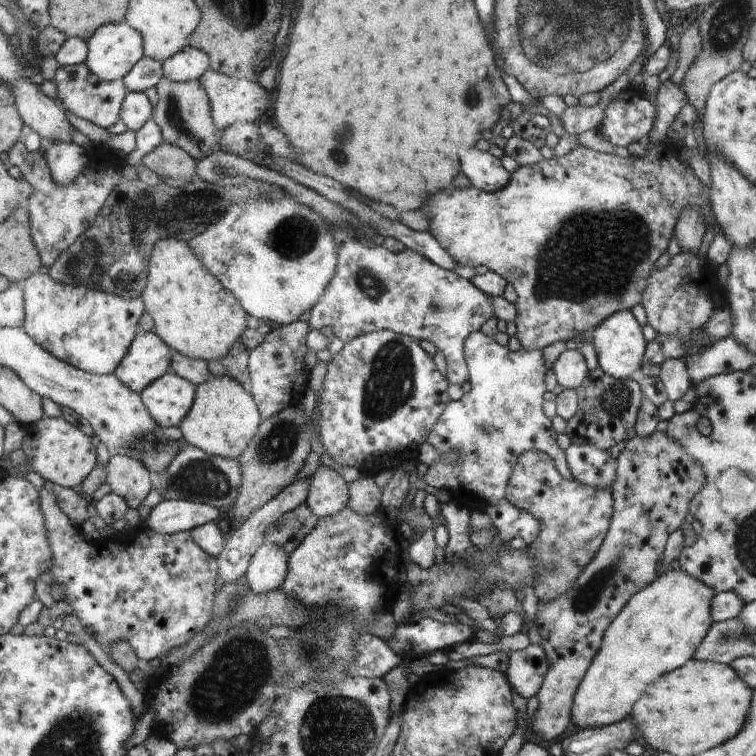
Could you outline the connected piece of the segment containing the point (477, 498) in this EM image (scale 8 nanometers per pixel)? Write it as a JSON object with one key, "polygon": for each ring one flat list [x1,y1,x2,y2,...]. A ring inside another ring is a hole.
{"polygon":[[481,330,468,336,464,354,466,354,468,370,470,370,471,390,464,394,459,401,452,401,447,406,446,411,439,418,438,424,435,425,434,431,428,437,428,442,436,448,440,455,448,454,450,450,456,450,458,462,452,463,438,457,429,466,424,480,425,482,432,480,434,482,432,486,436,486,438,490,446,488,450,492,452,500,460,501,468,508,488,514,504,543,511,541,528,546,540,537,540,522,535,515,514,506,507,498,508,481,512,476,515,462,519,460,521,454,534,449,551,458,562,478,566,480,573,478,565,451,560,449,556,441,558,434,552,422,542,412,542,396,546,392,544,376,550,367,544,363,541,350,529,351,521,348,514,352,508,347,500,345,494,337,484,334]]}

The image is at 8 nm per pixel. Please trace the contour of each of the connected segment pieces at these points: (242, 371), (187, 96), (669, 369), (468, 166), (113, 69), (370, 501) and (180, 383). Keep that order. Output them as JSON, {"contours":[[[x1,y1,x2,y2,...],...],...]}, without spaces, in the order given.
{"contours":[[[241,340,236,341,236,350,232,350,232,354,228,354,228,358,222,357,208,362,210,372,214,377,227,376,236,379,236,382,249,389,251,375,248,349]],[[162,77,156,85,158,102,155,106,156,124,161,128,161,135,166,143,172,143,187,151,197,161,218,150,220,132,215,127,211,113,211,101,199,79,179,83]],[[676,357,666,359,660,367,659,377,665,386,668,399,675,402,693,386,687,364,684,359]],[[478,148,464,150,460,162,464,162,464,174,478,190,493,193,506,188,511,180,511,174,501,160,488,151]],[[125,22,101,26,89,45,88,65,105,81,123,79,130,68,146,56,143,35]],[[362,474,349,486,349,503,347,504,358,514,369,515,381,508,382,491,376,484,373,474]],[[164,373,141,392,144,406,161,427,178,427,190,412,194,383,176,373]]]}

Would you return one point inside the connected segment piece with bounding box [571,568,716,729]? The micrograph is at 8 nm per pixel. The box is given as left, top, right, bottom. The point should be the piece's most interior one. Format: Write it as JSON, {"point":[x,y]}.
{"point":[660,628]}

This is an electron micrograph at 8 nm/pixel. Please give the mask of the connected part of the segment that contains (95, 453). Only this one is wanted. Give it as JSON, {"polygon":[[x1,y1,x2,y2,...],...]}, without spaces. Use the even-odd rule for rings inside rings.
{"polygon":[[44,415,35,425,28,426,29,433,23,450,34,471,37,471,46,481,50,480,57,487,72,487,80,490,83,482,91,476,99,465,100,449,90,436,78,424,74,425,66,418,54,418]]}

